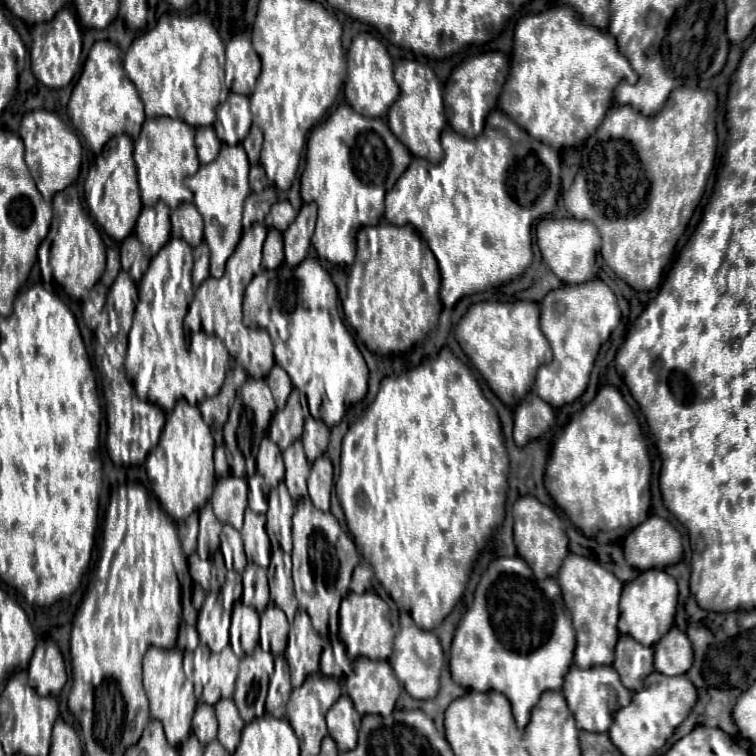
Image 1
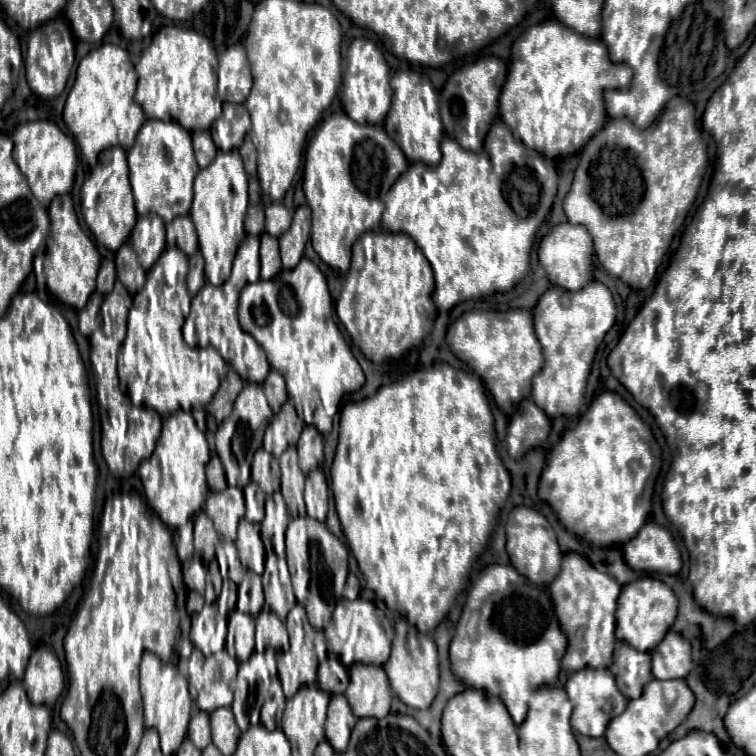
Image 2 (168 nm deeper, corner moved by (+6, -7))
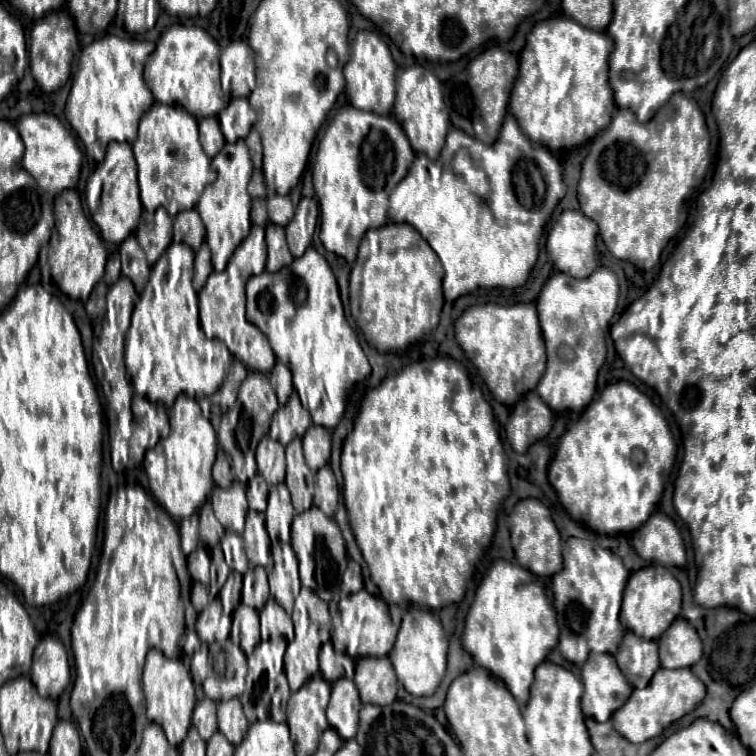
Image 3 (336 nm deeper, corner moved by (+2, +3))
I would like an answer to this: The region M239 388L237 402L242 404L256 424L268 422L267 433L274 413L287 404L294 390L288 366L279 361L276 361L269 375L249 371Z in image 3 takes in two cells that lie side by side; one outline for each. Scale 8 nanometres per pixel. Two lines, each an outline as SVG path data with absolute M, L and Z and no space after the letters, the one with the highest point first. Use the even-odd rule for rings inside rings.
M276 361L276 365L269 373L269 379L272 388L276 391L279 407L283 407L287 404L286 402L288 402L288 398L293 394L294 390L291 372L288 366Z
M249 371L239 388L237 402L242 404L245 412L250 414L251 420L254 420L256 424L268 422L266 426L268 433L273 415L279 410L279 401L275 389L272 388L269 375Z

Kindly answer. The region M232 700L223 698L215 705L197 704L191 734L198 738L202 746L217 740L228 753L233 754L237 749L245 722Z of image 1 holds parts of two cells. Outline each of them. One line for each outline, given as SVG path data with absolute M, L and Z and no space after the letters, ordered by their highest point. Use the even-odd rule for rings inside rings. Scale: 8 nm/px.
M220 699L214 706L216 720L218 720L217 741L228 753L233 754L240 744L241 733L245 722L239 715L233 699Z
M198 703L192 718L191 734L198 738L202 746L217 740L218 720L213 705Z

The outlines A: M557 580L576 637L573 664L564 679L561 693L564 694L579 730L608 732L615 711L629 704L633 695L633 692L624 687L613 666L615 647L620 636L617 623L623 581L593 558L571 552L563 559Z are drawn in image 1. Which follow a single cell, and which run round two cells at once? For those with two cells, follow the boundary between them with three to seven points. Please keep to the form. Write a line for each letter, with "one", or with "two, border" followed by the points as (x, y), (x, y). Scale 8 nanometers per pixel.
A: two, border (573, 664), (582, 668), (602, 664), (612, 666)

